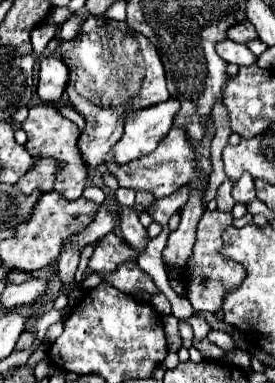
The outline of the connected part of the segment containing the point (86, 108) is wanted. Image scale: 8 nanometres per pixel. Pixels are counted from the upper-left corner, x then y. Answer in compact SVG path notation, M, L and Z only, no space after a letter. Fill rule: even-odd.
M69 68L69 79L65 88L65 92L69 101L75 110L81 113L86 120L86 126L82 131L82 136L80 136L80 142L78 142L78 146L80 146L80 152L82 152L82 156L84 156L84 160L86 160L86 164L88 164L88 182L92 184L94 180L98 180L100 178L100 172L98 172L98 164L102 164L104 162L104 156L106 156L106 152L118 142L118 138L122 136L122 130L120 130L120 120L124 120L124 114L112 114L112 118L114 118L114 122L112 122L112 126L108 124L108 116L110 116L110 112L112 112L112 108L97 108L94 107L94 104L90 104L88 100L84 100L76 90L74 90L74 86L70 86L70 68Z

